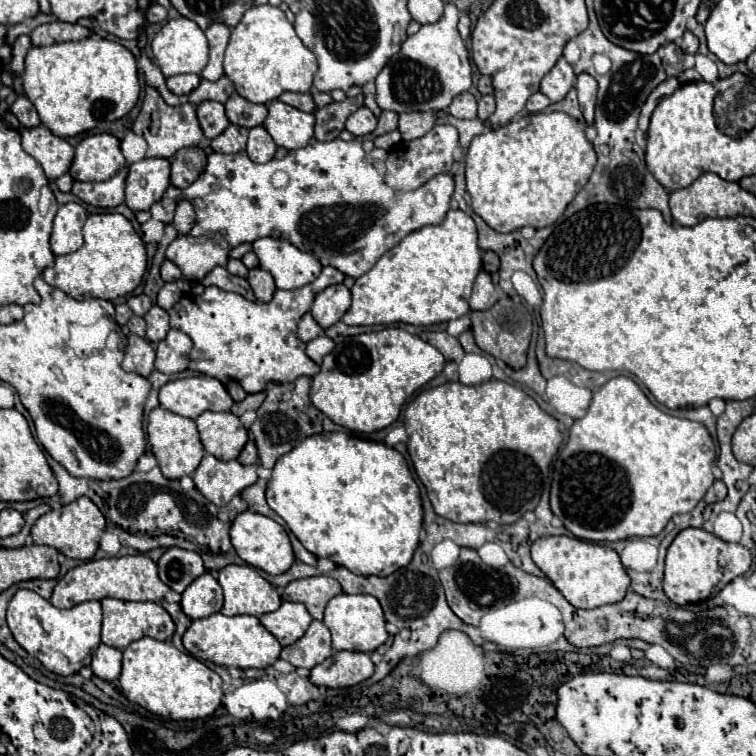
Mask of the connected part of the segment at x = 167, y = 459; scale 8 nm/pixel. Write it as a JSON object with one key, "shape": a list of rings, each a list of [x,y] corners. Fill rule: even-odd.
{"shape":[[[157,407],[149,413],[147,439],[151,443],[151,451],[153,451],[157,463],[159,463],[159,467],[167,479],[181,479],[185,475],[191,475],[197,469],[197,465],[201,463],[203,453],[205,453],[203,445],[199,441],[195,421],[181,417],[177,413],[171,413],[163,407]]]}

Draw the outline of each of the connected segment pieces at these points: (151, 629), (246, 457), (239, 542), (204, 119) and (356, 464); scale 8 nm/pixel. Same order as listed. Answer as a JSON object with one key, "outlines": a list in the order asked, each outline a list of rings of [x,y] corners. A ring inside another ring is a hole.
{"outlines":[[[[103,599],[103,629],[101,629],[101,641],[115,649],[125,649],[129,643],[141,639],[141,637],[153,637],[159,641],[169,641],[175,633],[175,623],[169,617],[169,613],[159,603],[129,603],[121,599]]],[[[249,439],[247,445],[243,447],[243,451],[239,455],[239,463],[243,463],[243,465],[255,465],[257,463],[257,447],[255,447],[253,439]]],[[[243,511],[241,515],[235,517],[235,521],[231,523],[231,531],[229,531],[229,537],[231,537],[231,543],[237,551],[237,555],[251,567],[255,569],[261,569],[269,575],[279,575],[279,573],[285,573],[291,563],[295,561],[293,557],[293,549],[291,549],[291,543],[289,543],[289,535],[287,531],[273,519],[265,517],[265,515],[259,515],[255,511]]],[[[217,101],[199,103],[197,105],[197,119],[201,123],[201,129],[203,129],[205,137],[209,137],[209,139],[223,133],[225,127],[229,125],[229,119],[225,115],[225,107]]],[[[321,433],[321,435],[311,435],[307,437],[303,443],[299,443],[299,447],[291,449],[287,455],[283,455],[283,459],[277,459],[275,467],[273,467],[273,475],[267,481],[267,503],[269,507],[287,523],[287,527],[291,529],[291,533],[303,543],[303,547],[307,547],[307,551],[311,551],[317,557],[325,557],[331,559],[335,565],[347,567],[351,573],[355,575],[391,575],[393,571],[405,567],[419,543],[419,531],[421,531],[421,523],[423,523],[423,507],[421,507],[421,499],[419,499],[419,487],[413,481],[413,475],[403,459],[403,455],[399,451],[395,451],[393,447],[387,447],[385,443],[379,441],[369,441],[369,439],[361,439],[349,433]]]]}

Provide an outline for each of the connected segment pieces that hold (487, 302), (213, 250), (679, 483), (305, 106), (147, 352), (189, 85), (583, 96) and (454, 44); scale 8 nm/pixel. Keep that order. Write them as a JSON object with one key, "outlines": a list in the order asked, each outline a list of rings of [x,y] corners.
{"outlines":[[[[481,271],[475,279],[473,285],[473,295],[469,299],[469,305],[473,311],[483,311],[489,309],[493,303],[497,301],[497,293],[495,293],[495,285],[491,283],[491,277],[487,271]]],[[[435,125],[427,135],[395,145],[387,161],[381,162],[367,159],[367,153],[363,151],[361,141],[357,139],[351,139],[351,141],[333,139],[329,143],[311,139],[307,147],[289,151],[285,159],[271,159],[263,165],[253,163],[245,151],[231,153],[231,155],[211,153],[207,157],[207,165],[203,173],[199,175],[199,179],[191,183],[191,187],[187,187],[185,191],[171,187],[171,203],[163,203],[163,201],[155,203],[151,207],[151,215],[153,219],[163,221],[163,223],[173,221],[175,205],[183,197],[189,199],[191,205],[195,207],[195,213],[199,213],[193,229],[187,235],[179,235],[175,241],[171,241],[165,253],[167,259],[173,261],[181,269],[185,279],[201,281],[213,267],[227,263],[227,255],[233,247],[241,243],[251,243],[259,237],[275,237],[275,239],[289,241],[301,251],[313,253],[321,261],[323,267],[335,267],[341,273],[357,279],[377,263],[379,255],[395,247],[411,231],[417,231],[425,225],[443,223],[447,211],[451,209],[451,191],[455,189],[453,177],[447,173],[451,171],[453,151],[457,145],[459,145],[459,137],[457,137],[455,127]]],[[[619,375],[593,393],[587,415],[571,427],[569,441],[553,463],[551,511],[577,539],[619,541],[629,537],[655,537],[673,515],[693,511],[703,499],[715,481],[711,473],[715,457],[715,443],[705,425],[663,413],[631,377]]],[[[283,93],[279,97],[279,101],[291,105],[295,109],[307,111],[307,113],[313,113],[315,111],[315,103],[313,103],[313,97],[309,93]]],[[[129,335],[129,343],[125,349],[125,359],[123,359],[123,369],[139,373],[143,377],[149,377],[149,373],[155,369],[155,349],[153,345],[137,335]]],[[[195,73],[175,75],[175,77],[169,77],[167,79],[167,87],[175,95],[187,95],[187,93],[191,93],[199,85],[199,81],[201,81],[201,77],[195,75]]],[[[579,73],[577,75],[577,85],[575,85],[577,93],[579,93],[579,105],[583,111],[585,121],[591,125],[593,123],[593,109],[595,109],[595,99],[597,99],[597,81],[595,77],[591,77],[589,73]]],[[[445,3],[443,17],[433,25],[423,25],[415,35],[407,37],[401,51],[377,75],[377,105],[395,113],[403,111],[439,111],[447,109],[455,95],[471,87],[471,63],[467,47],[457,31],[459,9]]]]}

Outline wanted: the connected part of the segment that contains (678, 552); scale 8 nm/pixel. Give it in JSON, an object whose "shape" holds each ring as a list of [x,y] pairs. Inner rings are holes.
{"shape":[[[683,529],[667,549],[665,557],[665,579],[663,591],[669,601],[677,605],[705,601],[717,591],[721,591],[727,583],[731,583],[737,575],[743,575],[753,563],[751,553],[739,543],[727,543],[705,529]]]}

